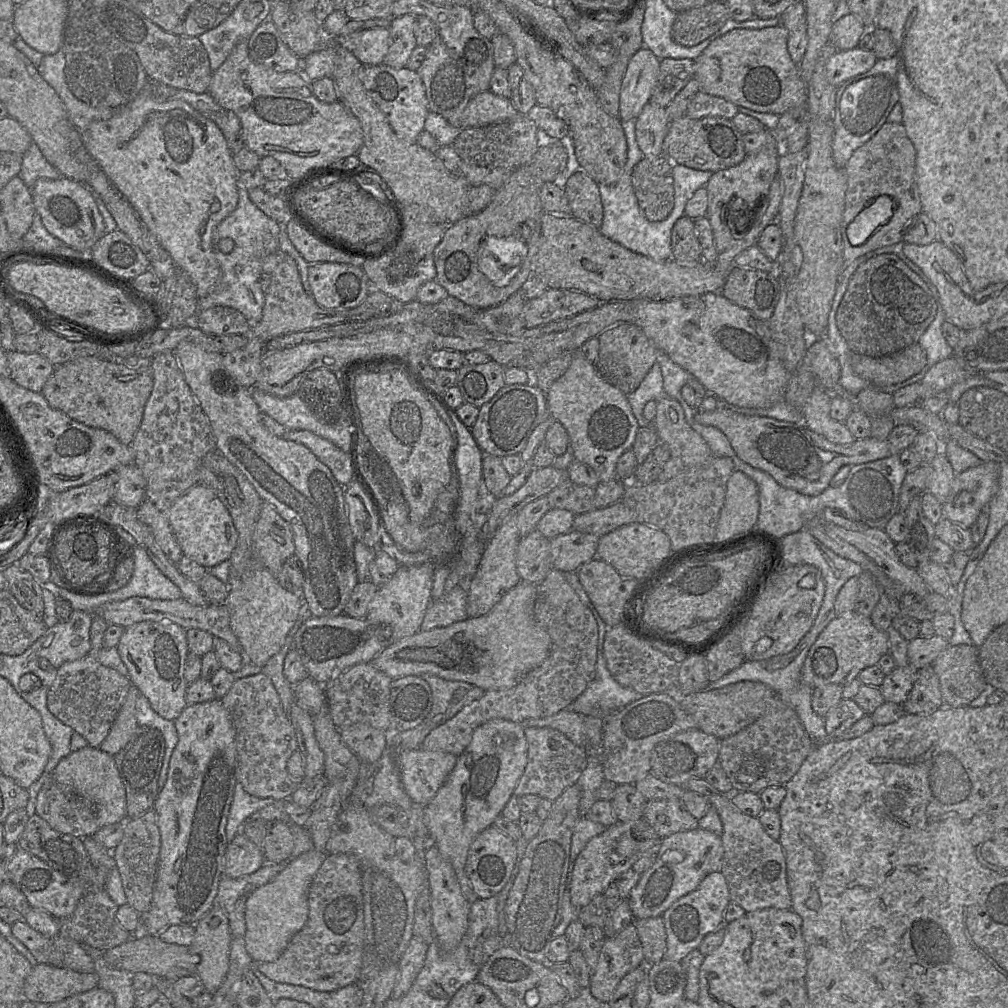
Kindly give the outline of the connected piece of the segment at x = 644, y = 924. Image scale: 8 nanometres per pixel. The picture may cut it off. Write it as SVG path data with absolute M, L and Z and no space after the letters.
M662 916L634 919L638 936L644 951L647 966L665 959L667 951L667 934Z

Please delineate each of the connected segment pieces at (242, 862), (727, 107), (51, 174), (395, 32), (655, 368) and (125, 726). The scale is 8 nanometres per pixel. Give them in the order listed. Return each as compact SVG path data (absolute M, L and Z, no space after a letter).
M239 833L227 844L223 876L239 878L252 874L265 863L261 847Z
M699 91L690 101L686 115L693 119L713 116L732 120L739 113L738 107L741 106L737 106L721 97Z
M32 141L28 150L23 154L23 162L19 176L31 190L38 179L57 180L62 177L42 154L40 148Z
M405 15L392 18L389 29L389 49L382 65L395 69L407 66L412 51L417 46L416 19L418 17Z
M655 362L639 387L627 395L632 412L636 417L640 427L651 426L652 422L643 416L645 404L650 400L658 401L664 397L663 377L660 365Z
M130 685L112 727L99 747L102 751L115 756L132 738L138 726L136 722L136 700L139 695L139 690L134 685Z

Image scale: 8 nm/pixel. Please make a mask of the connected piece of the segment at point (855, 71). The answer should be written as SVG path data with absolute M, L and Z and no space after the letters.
M857 47L836 51L825 64L828 82L834 87L844 81L870 70L877 60L872 50L861 50Z

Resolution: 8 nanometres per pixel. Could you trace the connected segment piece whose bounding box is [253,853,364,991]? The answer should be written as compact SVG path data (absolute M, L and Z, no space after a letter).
M327 855L309 887L308 907L306 924L291 938L280 957L274 962L254 963L253 967L277 983L300 985L317 991L334 991L357 982L362 963L364 913L361 872L354 855Z

